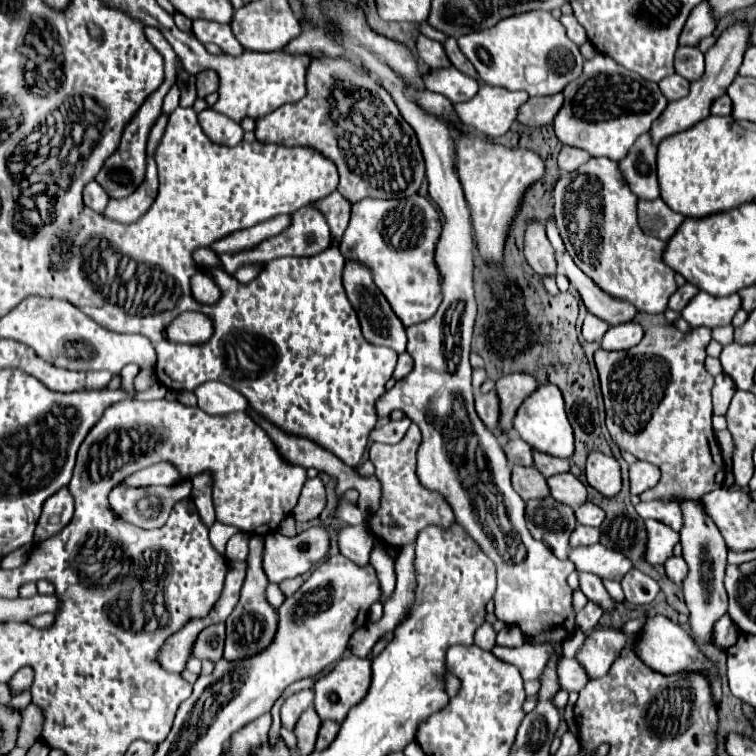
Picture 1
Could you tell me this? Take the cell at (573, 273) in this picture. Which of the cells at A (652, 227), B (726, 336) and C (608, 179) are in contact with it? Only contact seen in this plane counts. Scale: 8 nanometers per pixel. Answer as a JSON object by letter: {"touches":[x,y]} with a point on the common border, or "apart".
{"A":"apart","B":"apart","C":{"touches":[598,286]}}

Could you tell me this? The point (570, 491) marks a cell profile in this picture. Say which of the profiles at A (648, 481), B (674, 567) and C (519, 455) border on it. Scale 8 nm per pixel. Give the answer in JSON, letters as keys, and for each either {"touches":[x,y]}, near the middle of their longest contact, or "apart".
{"A":"apart","B":"apart","C":"apart"}

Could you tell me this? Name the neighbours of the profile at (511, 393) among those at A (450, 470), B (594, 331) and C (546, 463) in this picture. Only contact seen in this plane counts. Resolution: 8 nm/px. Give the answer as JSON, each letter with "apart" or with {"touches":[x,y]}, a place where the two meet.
{"A":{"touches":[495,436]},"B":"apart","C":"apart"}

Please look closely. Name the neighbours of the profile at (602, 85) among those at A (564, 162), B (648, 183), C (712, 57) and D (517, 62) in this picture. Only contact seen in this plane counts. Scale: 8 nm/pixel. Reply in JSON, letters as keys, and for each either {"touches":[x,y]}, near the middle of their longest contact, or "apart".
{"A":{"touches":[580,149]},"B":{"touches":[633,143]},"C":{"touches":[658,116]},"D":{"touches":[574,79]}}

